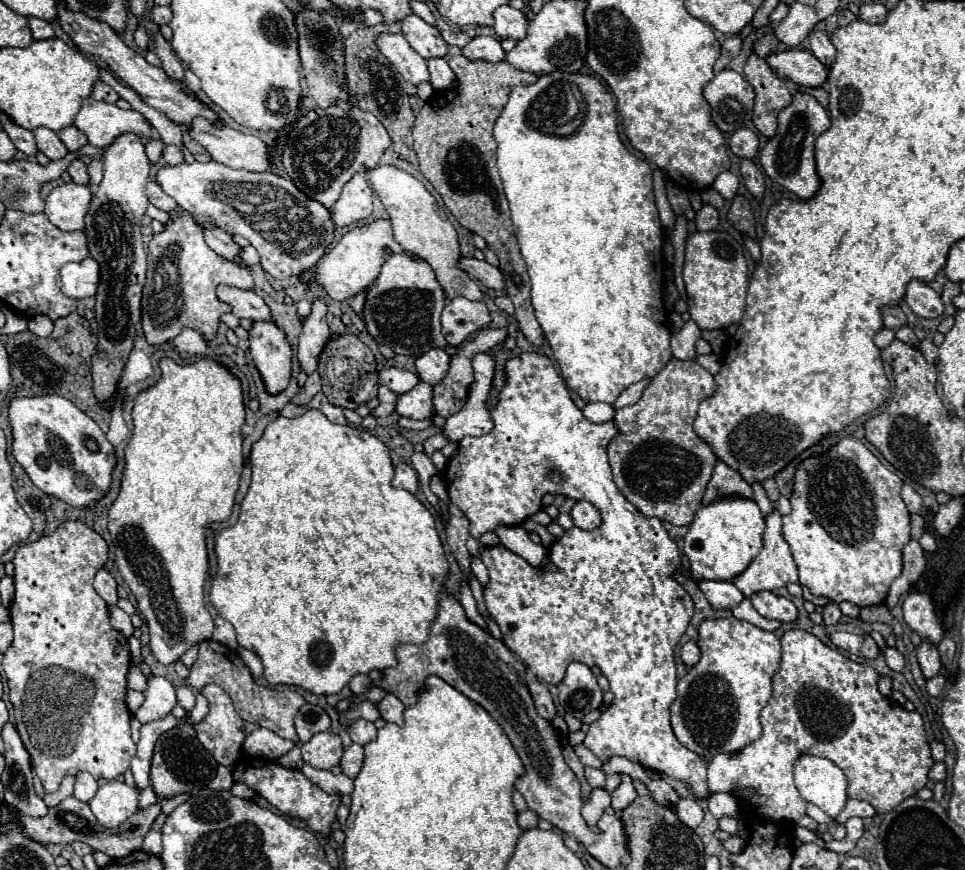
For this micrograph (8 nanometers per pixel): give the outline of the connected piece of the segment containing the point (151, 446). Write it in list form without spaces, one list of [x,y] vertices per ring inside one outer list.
[[[163,358],[159,362],[159,368],[161,368],[161,380],[155,386],[151,386],[149,390],[143,390],[141,394],[137,394],[137,398],[135,398],[135,406],[133,406],[133,412],[131,412],[135,428],[133,428],[131,440],[125,446],[125,472],[123,472],[121,492],[119,492],[117,500],[113,502],[113,506],[109,510],[109,532],[115,538],[117,570],[123,576],[129,590],[133,592],[133,596],[137,600],[137,608],[139,608],[143,620],[147,622],[149,638],[151,638],[151,642],[149,642],[151,652],[161,664],[167,666],[167,664],[177,662],[193,644],[209,640],[211,632],[213,632],[213,618],[211,618],[206,606],[206,604],[211,604],[208,597],[212,583],[209,574],[205,528],[213,522],[225,522],[231,516],[231,508],[233,508],[235,494],[237,494],[237,488],[239,488],[239,476],[241,476],[241,470],[243,470],[241,426],[245,422],[245,406],[243,406],[241,382],[227,368],[215,364],[209,358],[201,358],[201,360],[197,360],[193,364],[187,364],[187,366],[179,366],[171,358]]]

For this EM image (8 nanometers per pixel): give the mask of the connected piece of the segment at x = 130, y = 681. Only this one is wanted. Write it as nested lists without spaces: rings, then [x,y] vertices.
[[[131,666],[129,668],[129,674],[127,674],[127,686],[131,690],[145,690],[145,684],[147,684],[147,678],[141,674],[141,670],[137,666]]]

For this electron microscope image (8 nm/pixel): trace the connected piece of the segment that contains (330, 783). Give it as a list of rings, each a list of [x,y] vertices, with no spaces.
[[[307,764],[301,768],[301,772],[313,784],[317,784],[321,790],[325,790],[327,794],[339,794],[339,796],[343,796],[343,794],[351,794],[353,792],[353,780],[349,776],[345,776],[345,774],[335,776],[329,770],[315,770],[315,768],[307,766]]]

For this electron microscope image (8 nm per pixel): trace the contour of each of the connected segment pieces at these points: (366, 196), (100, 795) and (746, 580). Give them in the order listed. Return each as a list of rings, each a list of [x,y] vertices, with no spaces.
[[[355,174],[341,192],[341,198],[333,206],[333,222],[337,226],[351,226],[369,218],[373,212],[373,192],[363,174]]]
[[[109,780],[99,786],[97,794],[89,802],[89,808],[93,810],[101,826],[117,828],[137,810],[137,804],[137,788],[131,788],[121,780]]]
[[[775,510],[765,518],[765,534],[763,534],[763,550],[759,552],[759,556],[747,566],[747,570],[743,574],[739,574],[733,584],[741,590],[741,594],[745,598],[751,598],[755,592],[763,592],[763,590],[775,590],[781,586],[787,586],[791,582],[797,582],[797,568],[791,556],[791,550],[787,548],[787,542],[783,540],[783,528],[781,528],[781,514]]]

